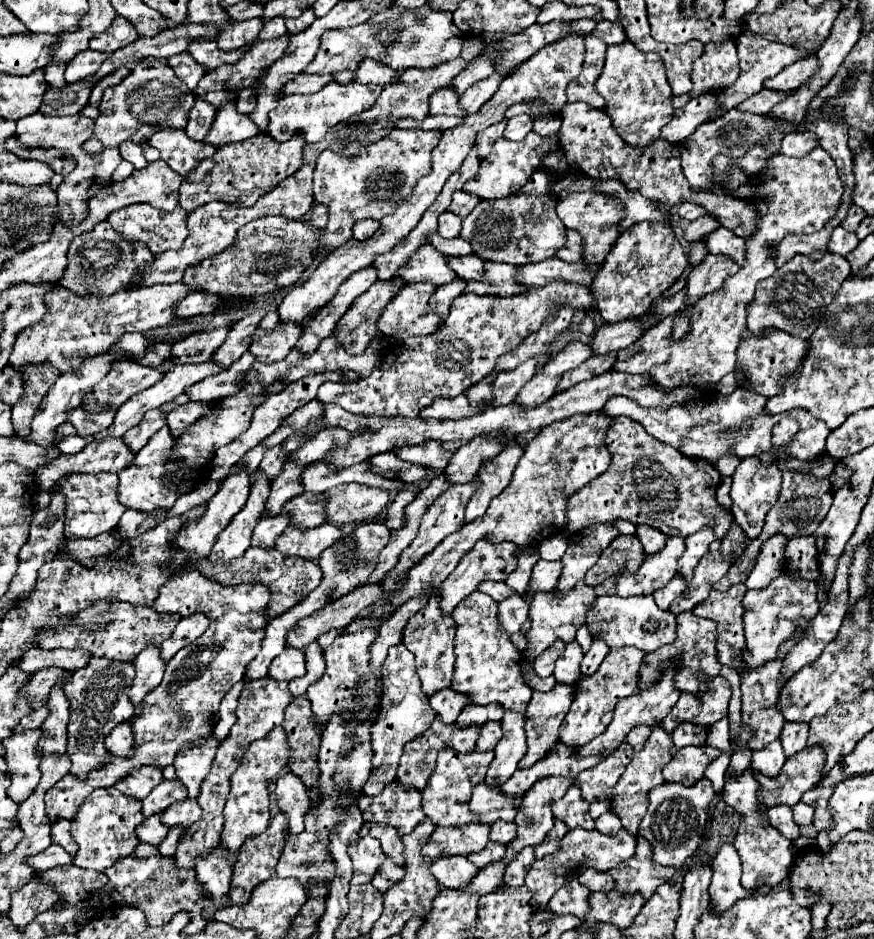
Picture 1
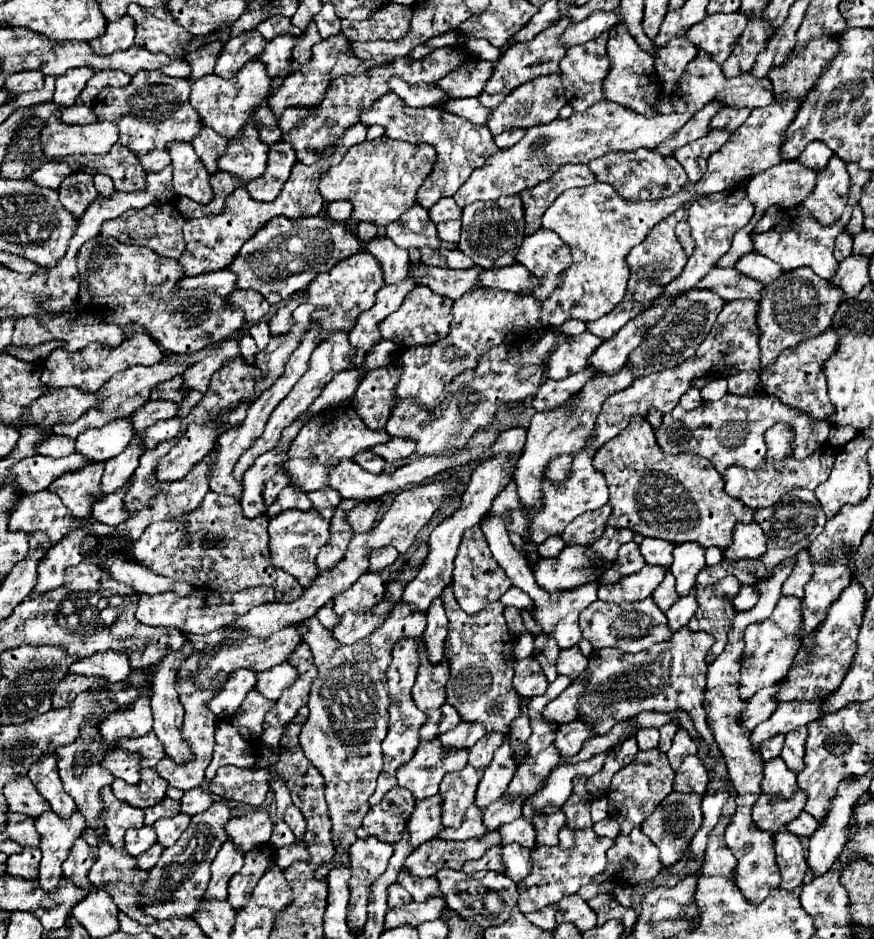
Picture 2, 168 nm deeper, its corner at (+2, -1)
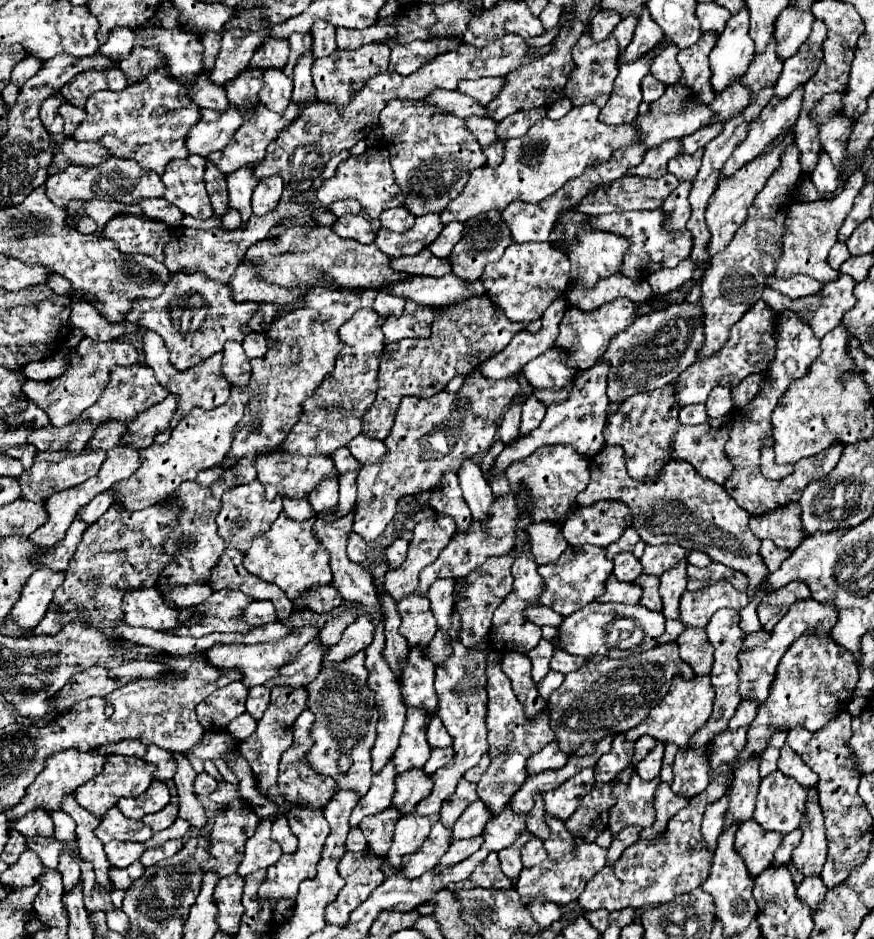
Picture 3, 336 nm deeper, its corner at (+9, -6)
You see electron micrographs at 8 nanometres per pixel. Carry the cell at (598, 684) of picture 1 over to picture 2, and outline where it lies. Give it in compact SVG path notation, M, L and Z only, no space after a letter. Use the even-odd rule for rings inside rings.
M576 719L572 723L564 723L558 727L558 735L554 739L554 747L560 751L562 757L572 757L580 751L582 743L592 737L590 725Z

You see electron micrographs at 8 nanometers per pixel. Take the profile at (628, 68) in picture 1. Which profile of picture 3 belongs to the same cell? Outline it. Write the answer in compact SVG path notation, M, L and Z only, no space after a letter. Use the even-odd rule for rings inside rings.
M627 16L623 18L615 30L613 30L613 36L617 38L617 44L619 44L619 52L623 52L629 42L633 40L633 32L635 32L635 24L637 24L637 16Z

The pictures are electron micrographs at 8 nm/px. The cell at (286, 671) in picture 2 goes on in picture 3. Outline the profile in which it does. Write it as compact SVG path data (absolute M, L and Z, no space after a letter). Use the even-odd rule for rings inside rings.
M253 686L249 688L249 696L247 696L247 712L259 720L269 704L269 688L267 686Z

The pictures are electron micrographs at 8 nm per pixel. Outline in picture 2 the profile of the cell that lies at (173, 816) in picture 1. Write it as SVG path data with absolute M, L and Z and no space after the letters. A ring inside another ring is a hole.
M178 813L176 817L170 817L170 819L160 819L158 823L154 823L156 841L162 843L164 847L174 845L180 839L180 835L186 831L188 823L190 823L190 817L184 813Z

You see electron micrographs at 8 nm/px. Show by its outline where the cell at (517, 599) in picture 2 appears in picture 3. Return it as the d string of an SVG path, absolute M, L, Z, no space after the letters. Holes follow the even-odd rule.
M529 604L525 610L523 610L525 618L531 620L533 624L537 626L543 626L543 624L549 624L549 626L559 626L563 622L563 616L557 614L555 610L551 610L549 606L543 606L543 604Z

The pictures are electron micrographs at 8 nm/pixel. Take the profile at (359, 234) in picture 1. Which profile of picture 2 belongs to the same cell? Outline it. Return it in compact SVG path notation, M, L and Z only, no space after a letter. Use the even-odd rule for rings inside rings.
M362 221L362 223L356 225L356 233L358 233L358 237L360 237L364 243L368 243L370 239L376 237L378 229L374 227L374 223L366 223L366 221Z

